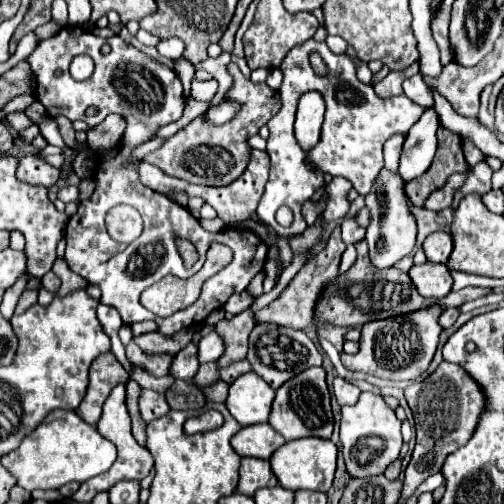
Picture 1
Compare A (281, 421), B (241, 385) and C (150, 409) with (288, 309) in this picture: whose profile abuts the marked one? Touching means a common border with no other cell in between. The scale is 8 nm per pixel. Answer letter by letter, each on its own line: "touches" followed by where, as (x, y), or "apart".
A: apart
B: apart
C: apart

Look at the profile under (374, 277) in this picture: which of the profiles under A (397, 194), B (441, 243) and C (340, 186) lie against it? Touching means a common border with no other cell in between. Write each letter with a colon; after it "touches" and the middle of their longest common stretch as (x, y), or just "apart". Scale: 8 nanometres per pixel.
A: touches (371, 260)
B: apart
C: apart

